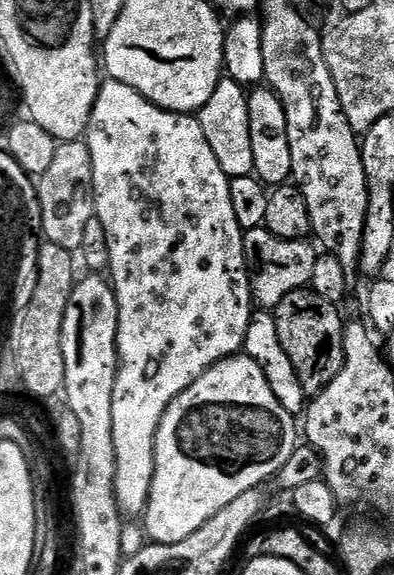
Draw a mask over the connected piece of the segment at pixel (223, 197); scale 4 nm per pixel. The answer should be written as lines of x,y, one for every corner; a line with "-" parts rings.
107,79
99,87
96,106
90,115
90,125
86,127
84,137
88,150
92,150
92,174
94,175
94,210
96,218
104,226
108,234
108,250
110,251
110,267
108,279
114,285
116,302
118,303
118,373
116,386
112,390
112,438
116,442
116,476
114,493
118,499
118,507
127,517
141,517
146,511
146,503
152,490
154,477
154,443
160,422
168,410
168,406
183,392
196,382
216,362
237,356
246,347
246,335
252,309
255,307
254,296
250,292
250,271
246,265
244,250
244,229
236,222
236,213
232,211
231,177
220,170
220,162
216,162
216,154
212,154
212,146
208,146
208,138
204,138
204,130
200,126
197,115
184,112
169,112
144,98
132,86
124,86
124,82

